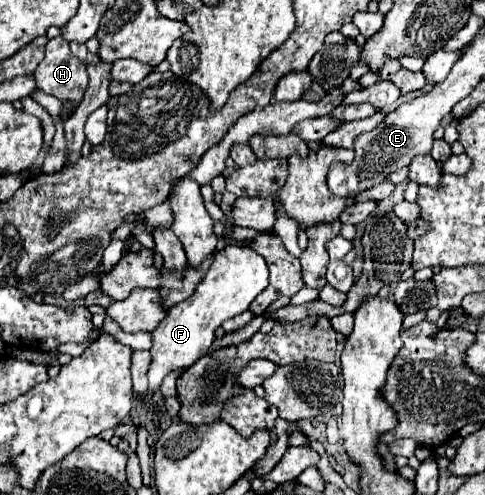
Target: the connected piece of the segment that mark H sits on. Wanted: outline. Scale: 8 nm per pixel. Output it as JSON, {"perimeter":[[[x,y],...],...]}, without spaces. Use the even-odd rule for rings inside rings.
{"perimeter":[[[64,38],[48,40],[46,56],[34,76],[40,90],[72,104],[80,104],[88,86],[86,66],[70,52]]]}

